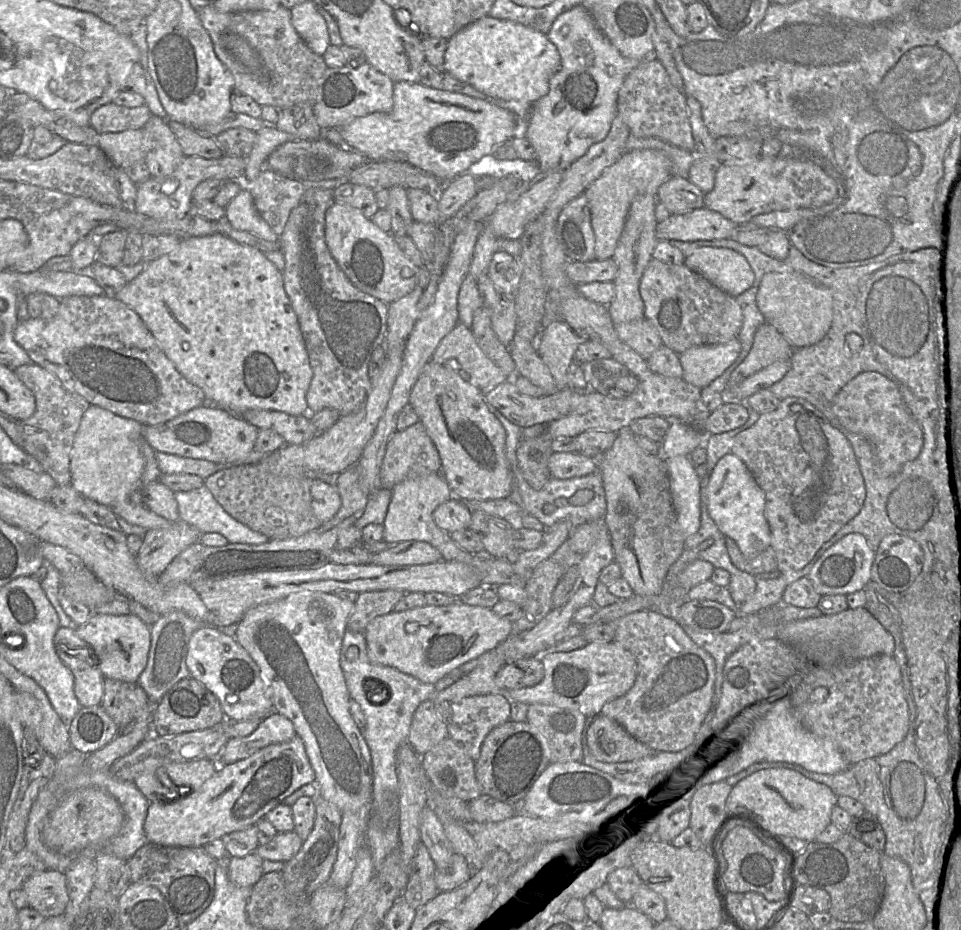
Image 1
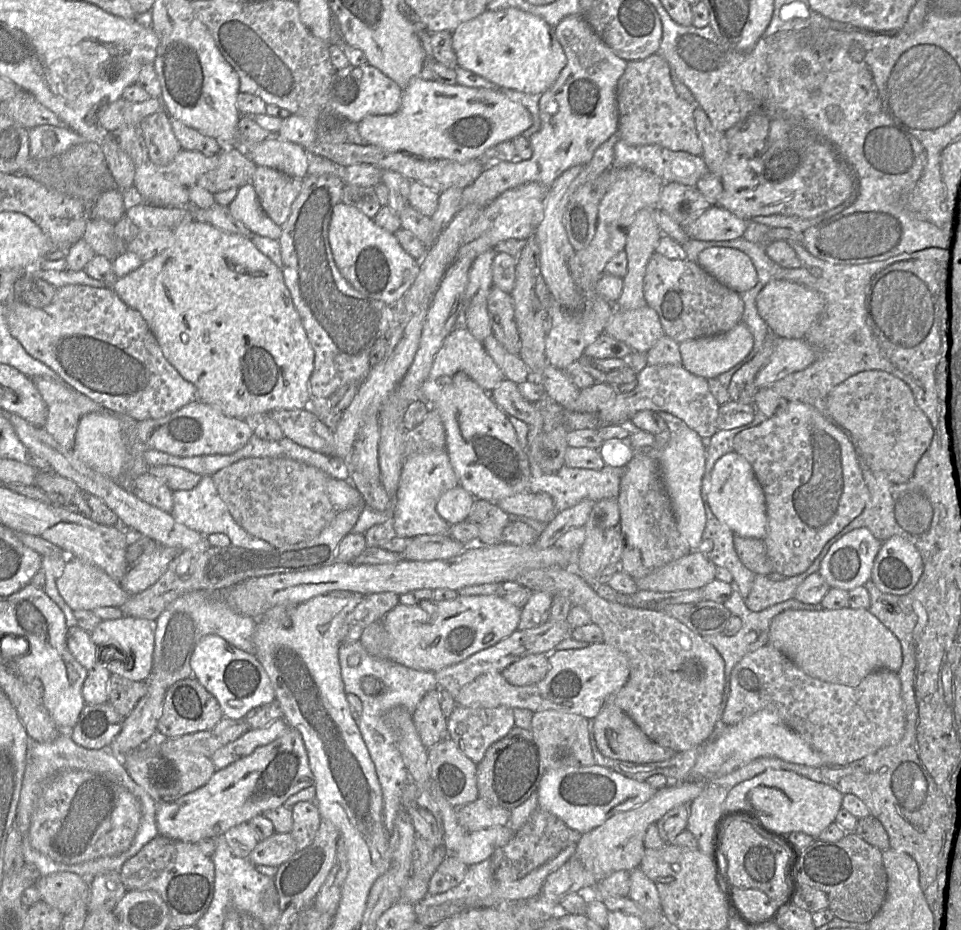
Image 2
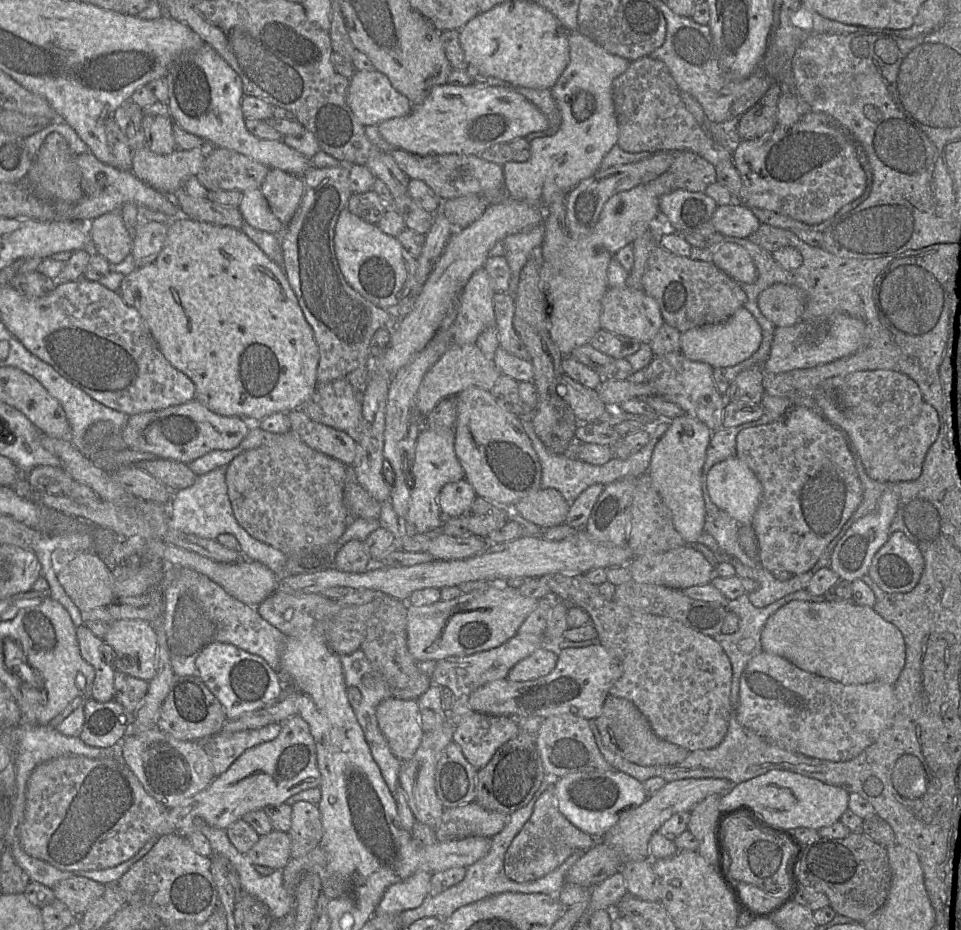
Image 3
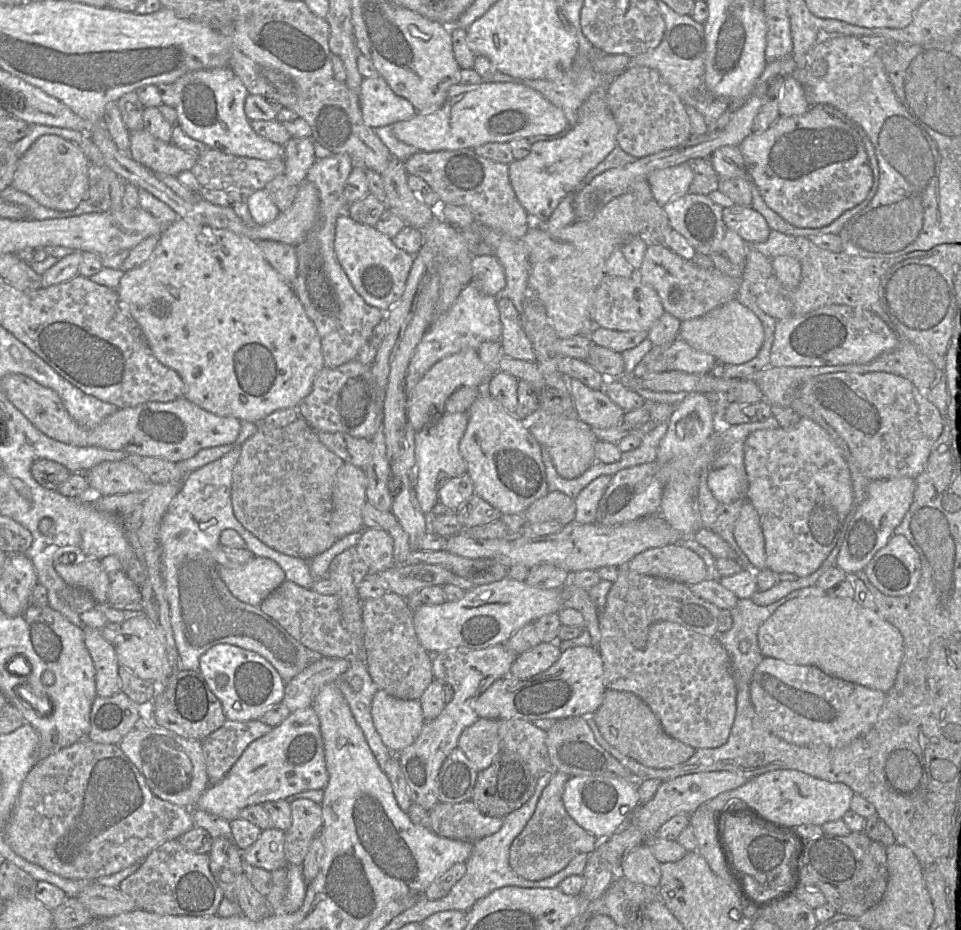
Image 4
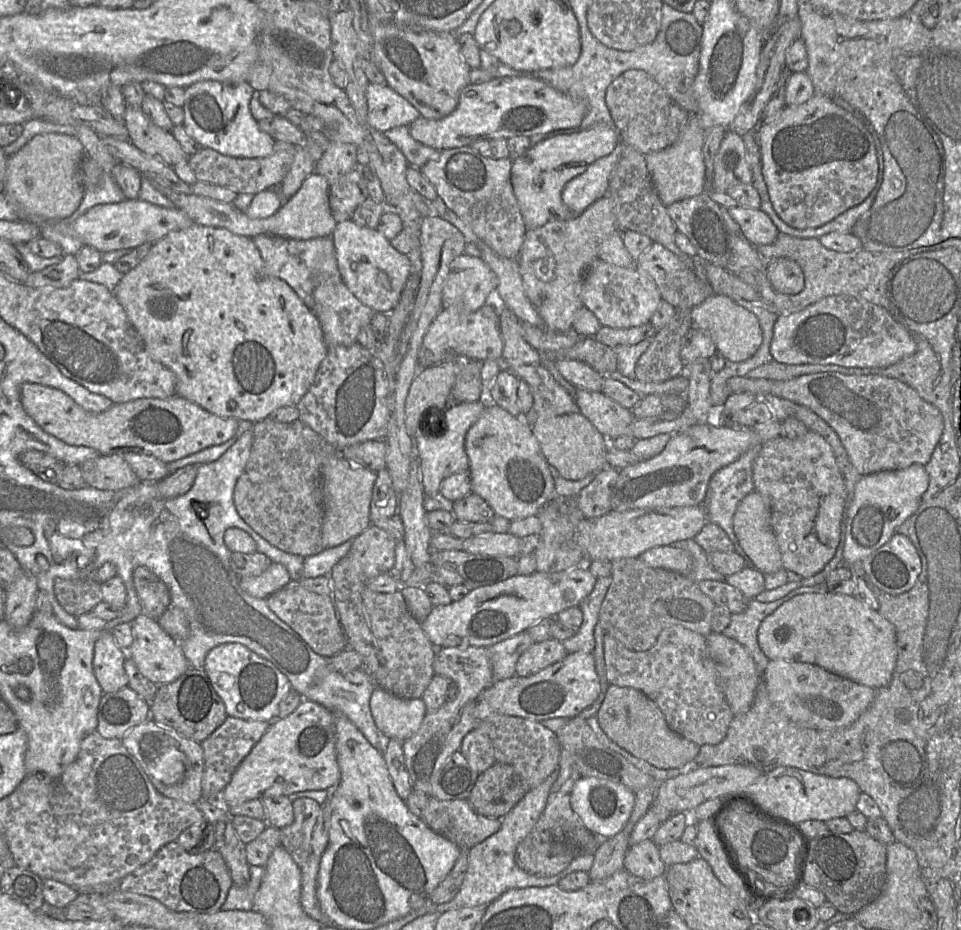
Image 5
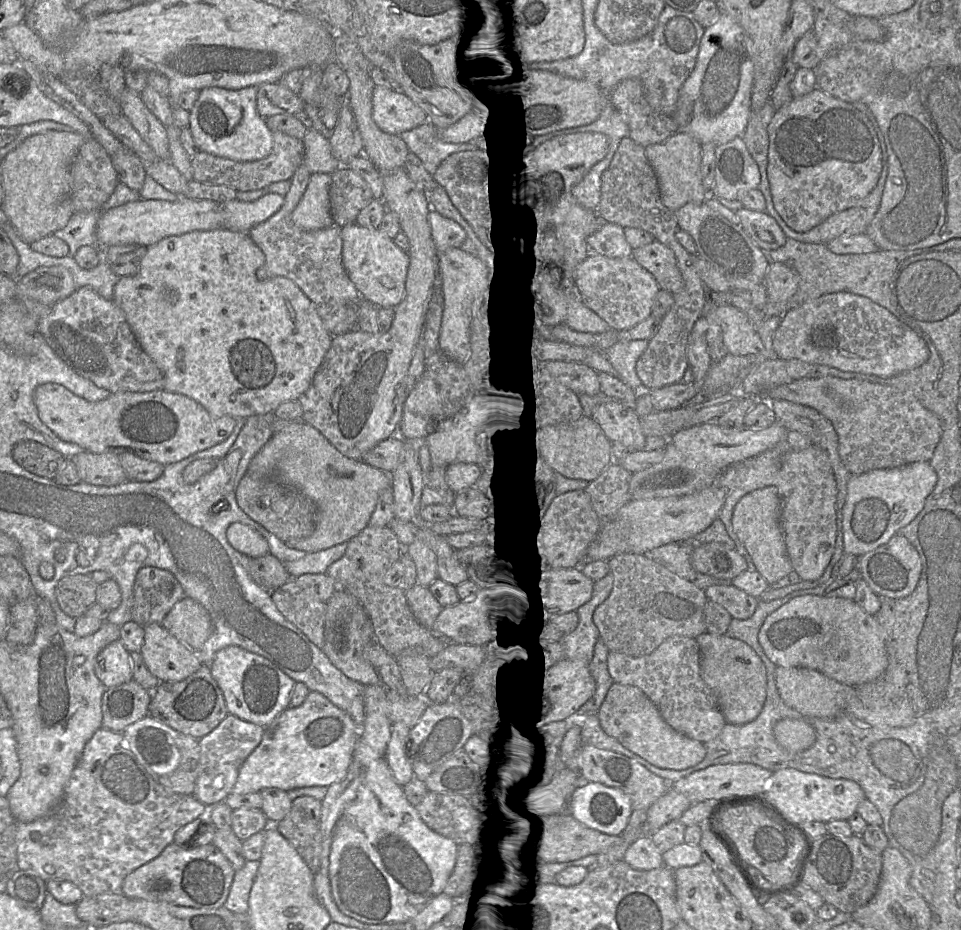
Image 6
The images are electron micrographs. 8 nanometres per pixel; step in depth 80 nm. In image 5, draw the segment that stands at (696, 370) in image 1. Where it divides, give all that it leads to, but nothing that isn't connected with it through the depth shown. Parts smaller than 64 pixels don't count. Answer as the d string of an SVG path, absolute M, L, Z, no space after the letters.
M716 294L709 296L691 309L691 320L692 329L708 332L717 352L728 361L739 362L752 357L762 343L762 330L756 316L729 296Z

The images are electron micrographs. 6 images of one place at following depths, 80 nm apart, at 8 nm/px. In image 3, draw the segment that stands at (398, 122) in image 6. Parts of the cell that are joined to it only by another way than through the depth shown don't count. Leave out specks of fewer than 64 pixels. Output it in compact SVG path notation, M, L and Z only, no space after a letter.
M356 70L349 78L347 104L363 126L410 114L413 105L377 70Z

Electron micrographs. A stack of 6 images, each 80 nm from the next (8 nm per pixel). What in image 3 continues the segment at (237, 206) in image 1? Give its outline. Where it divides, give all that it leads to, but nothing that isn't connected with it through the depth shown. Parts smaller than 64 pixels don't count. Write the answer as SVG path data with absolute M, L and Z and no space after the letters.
M260 189L243 192L238 209L251 227L272 234L283 232L285 225L272 213Z

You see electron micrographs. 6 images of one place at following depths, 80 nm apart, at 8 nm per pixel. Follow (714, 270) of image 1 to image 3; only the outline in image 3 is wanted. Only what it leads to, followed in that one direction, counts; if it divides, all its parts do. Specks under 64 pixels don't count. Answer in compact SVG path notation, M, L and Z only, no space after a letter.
M725 242L713 252L712 263L739 284L750 284L756 281L756 266L742 246Z

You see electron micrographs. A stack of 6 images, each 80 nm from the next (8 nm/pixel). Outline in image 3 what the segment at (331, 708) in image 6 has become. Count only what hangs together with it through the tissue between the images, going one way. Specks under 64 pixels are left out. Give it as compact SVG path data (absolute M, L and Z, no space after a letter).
M298 714L282 722L276 738L244 751L211 784L180 805L169 810L174 832L187 836L197 831L195 818L221 829L228 827L247 813L268 805L284 803L289 797L309 788L319 787L321 775L317 767L316 746L309 725Z

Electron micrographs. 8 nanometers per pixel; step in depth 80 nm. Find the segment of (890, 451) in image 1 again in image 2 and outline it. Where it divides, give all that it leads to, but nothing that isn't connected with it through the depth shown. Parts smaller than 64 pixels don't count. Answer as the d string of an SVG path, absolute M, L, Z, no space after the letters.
M879 370L859 372L834 387L828 395L827 417L848 433L860 460L863 460L878 477L893 483L904 483L911 478L917 462L933 437L931 424L917 406L907 384Z

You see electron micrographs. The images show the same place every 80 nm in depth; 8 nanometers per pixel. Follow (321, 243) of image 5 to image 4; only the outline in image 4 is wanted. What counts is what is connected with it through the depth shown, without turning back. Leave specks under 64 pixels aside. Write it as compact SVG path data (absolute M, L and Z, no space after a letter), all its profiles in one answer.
M270 240L257 243L269 264L292 286L298 267L295 246Z

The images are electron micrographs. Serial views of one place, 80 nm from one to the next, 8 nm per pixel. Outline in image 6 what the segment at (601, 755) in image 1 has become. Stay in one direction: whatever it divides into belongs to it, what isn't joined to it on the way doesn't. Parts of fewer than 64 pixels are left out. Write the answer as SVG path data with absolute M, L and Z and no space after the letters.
M614 682L597 715L607 735L662 769L687 769L701 762L706 755L704 743L673 729L663 719L657 706L636 686Z

